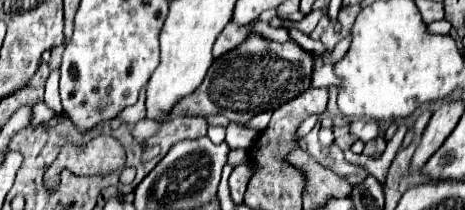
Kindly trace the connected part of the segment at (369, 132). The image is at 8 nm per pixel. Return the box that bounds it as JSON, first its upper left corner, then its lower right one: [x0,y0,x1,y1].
[350,120,380,142]

